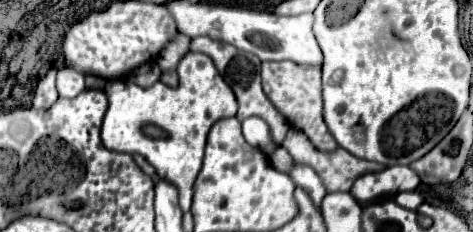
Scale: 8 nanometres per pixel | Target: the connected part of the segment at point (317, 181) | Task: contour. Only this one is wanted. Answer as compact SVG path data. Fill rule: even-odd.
M292 161L292 165L286 171L286 175L294 181L296 187L304 189L310 195L312 203L316 205L316 209L320 209L320 203L322 203L322 199L326 195L326 187L324 187L322 179L318 177L318 173L310 165L304 165L300 161Z

